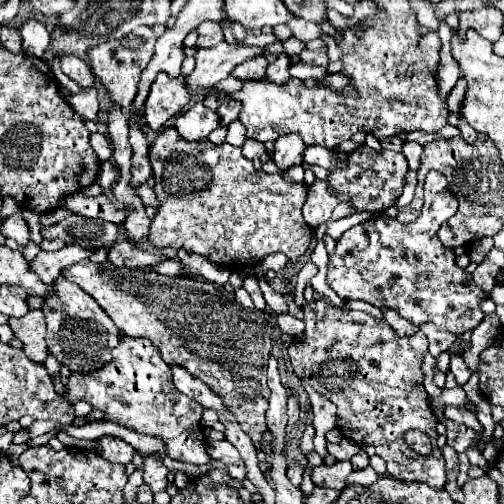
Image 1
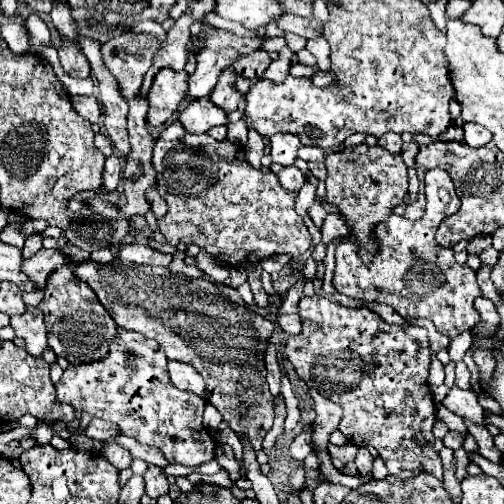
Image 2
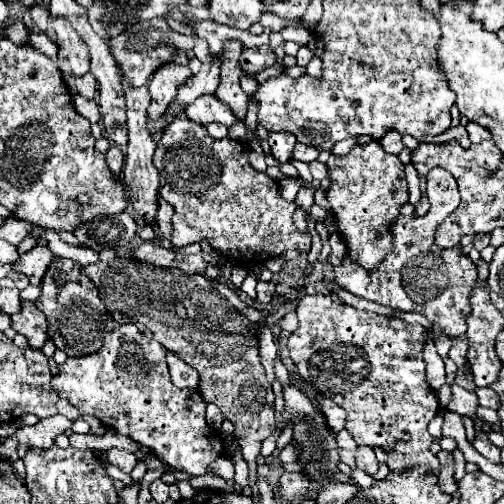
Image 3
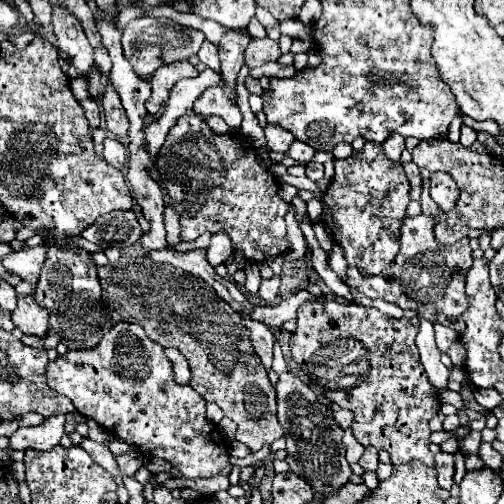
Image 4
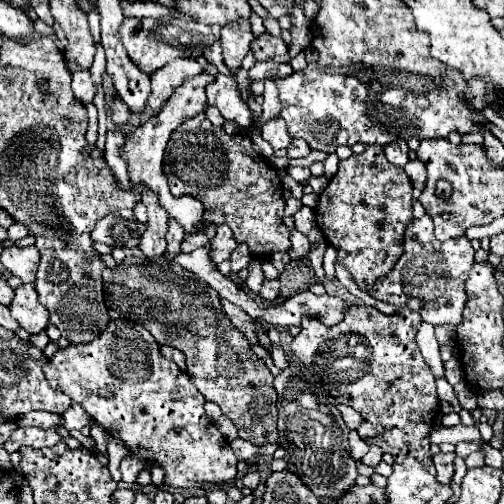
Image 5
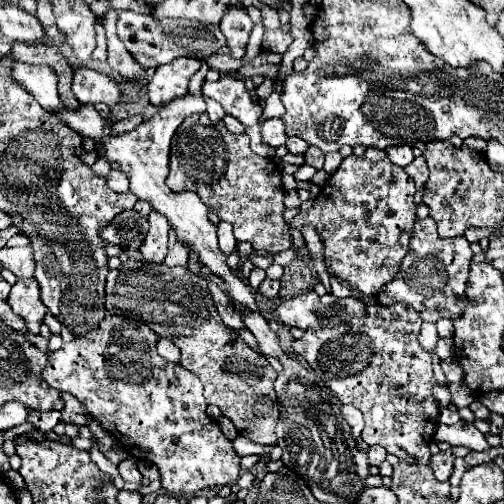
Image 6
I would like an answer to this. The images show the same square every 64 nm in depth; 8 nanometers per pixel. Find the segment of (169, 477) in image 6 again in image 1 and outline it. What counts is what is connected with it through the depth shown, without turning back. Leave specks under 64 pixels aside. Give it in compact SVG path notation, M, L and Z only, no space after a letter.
M122 334L120 344L112 350L112 360L108 364L104 364L96 372L86 372L86 374L72 372L68 376L62 398L68 400L70 404L84 400L92 406L92 410L104 412L106 420L126 426L138 434L160 438L166 444L166 456L170 456L172 460L188 462L194 466L202 466L210 462L210 454L206 450L206 436L200 428L200 418L202 418L204 408L196 400L184 396L182 392L174 388L172 378L170 378L170 366L160 358L160 348L156 348L148 338L132 338L132 336Z

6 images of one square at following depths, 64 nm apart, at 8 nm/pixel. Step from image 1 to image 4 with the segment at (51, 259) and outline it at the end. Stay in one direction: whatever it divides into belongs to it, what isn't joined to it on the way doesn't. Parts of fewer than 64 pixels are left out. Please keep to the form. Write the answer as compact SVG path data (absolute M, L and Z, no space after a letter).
M42 246L22 248L22 250L14 250L8 256L4 256L2 266L8 272L18 274L24 282L34 286L38 280L38 272L40 272L40 266L44 262L44 256L46 256L46 248L42 248Z

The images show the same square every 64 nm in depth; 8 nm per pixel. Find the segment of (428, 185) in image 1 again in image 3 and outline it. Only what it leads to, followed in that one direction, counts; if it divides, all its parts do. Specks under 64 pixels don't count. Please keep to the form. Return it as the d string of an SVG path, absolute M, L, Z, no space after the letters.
M432 168L428 172L426 194L430 198L430 212L426 216L400 216L396 220L394 234L394 252L376 268L376 272L364 272L354 260L344 258L344 264L334 270L336 282L348 292L372 300L376 304L386 304L404 312L420 312L432 324L440 324L442 332L450 338L456 338L466 332L466 316L470 310L470 292L476 280L476 264L470 256L460 252L460 246L440 248L434 242L434 230L460 204L460 192L456 180L444 168Z

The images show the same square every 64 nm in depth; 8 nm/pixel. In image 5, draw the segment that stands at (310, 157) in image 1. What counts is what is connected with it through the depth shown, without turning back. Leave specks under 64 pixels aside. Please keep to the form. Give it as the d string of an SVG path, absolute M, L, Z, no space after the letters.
M292 140L288 146L288 158L300 158L300 156L308 156L310 154L310 146L304 140Z

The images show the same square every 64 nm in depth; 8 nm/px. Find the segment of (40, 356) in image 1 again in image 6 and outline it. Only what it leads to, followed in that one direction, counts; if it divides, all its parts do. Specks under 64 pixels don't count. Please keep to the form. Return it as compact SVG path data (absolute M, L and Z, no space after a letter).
M34 278L18 280L12 286L12 290L8 294L8 304L18 316L22 316L26 320L26 326L32 334L40 332L40 324L42 324L42 318L48 308L44 308L44 304L40 300L40 286L36 284Z

